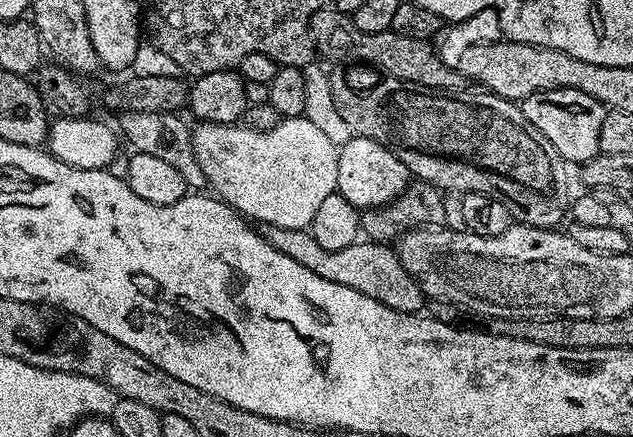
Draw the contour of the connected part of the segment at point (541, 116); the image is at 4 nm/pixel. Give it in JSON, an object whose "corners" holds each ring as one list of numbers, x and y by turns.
{"corners":[[550,89,537,91,521,102,521,108,527,122,534,127,540,137,553,143,556,158,582,163,600,156,599,140,601,139,601,123,605,123,608,108,593,95,585,95,585,91,576,89]]}

